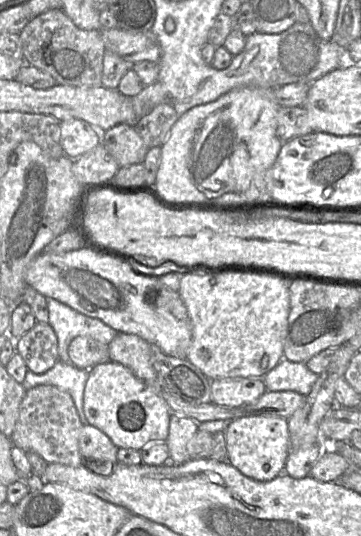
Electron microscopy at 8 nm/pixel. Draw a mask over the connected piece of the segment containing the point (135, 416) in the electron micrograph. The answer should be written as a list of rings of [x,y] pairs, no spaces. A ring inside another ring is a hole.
[[[108,361],[89,370],[83,395],[83,410],[88,423],[106,434],[118,448],[140,450],[168,437],[171,413],[158,390],[135,376],[124,365]]]

